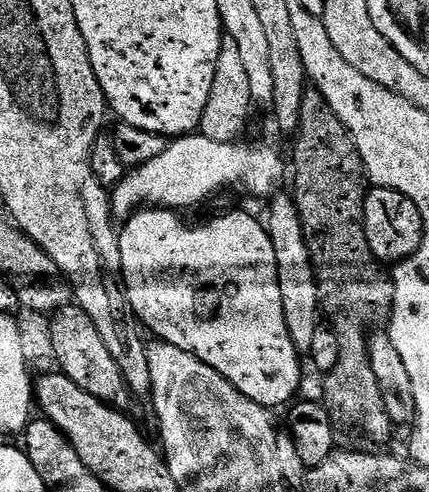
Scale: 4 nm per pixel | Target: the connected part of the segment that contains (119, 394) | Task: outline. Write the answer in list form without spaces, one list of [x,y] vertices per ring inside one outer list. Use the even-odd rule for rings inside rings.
[[[76,304],[62,308],[50,320],[51,346],[62,375],[71,378],[82,390],[87,390],[87,394],[95,394],[95,398],[99,398],[104,404],[129,410],[135,403],[133,391],[127,386],[123,370],[119,370],[119,362],[115,362],[107,346],[103,346],[103,338],[99,338],[95,322],[91,322],[91,318],[87,318],[85,311]]]

